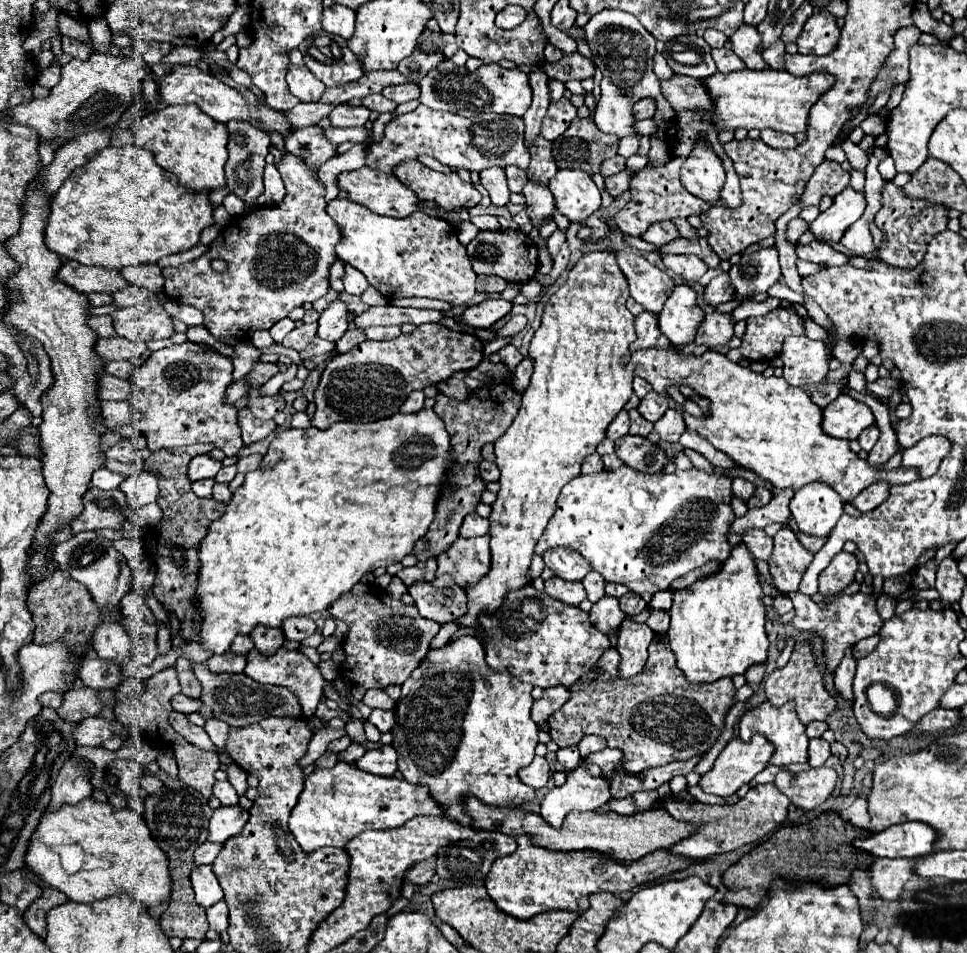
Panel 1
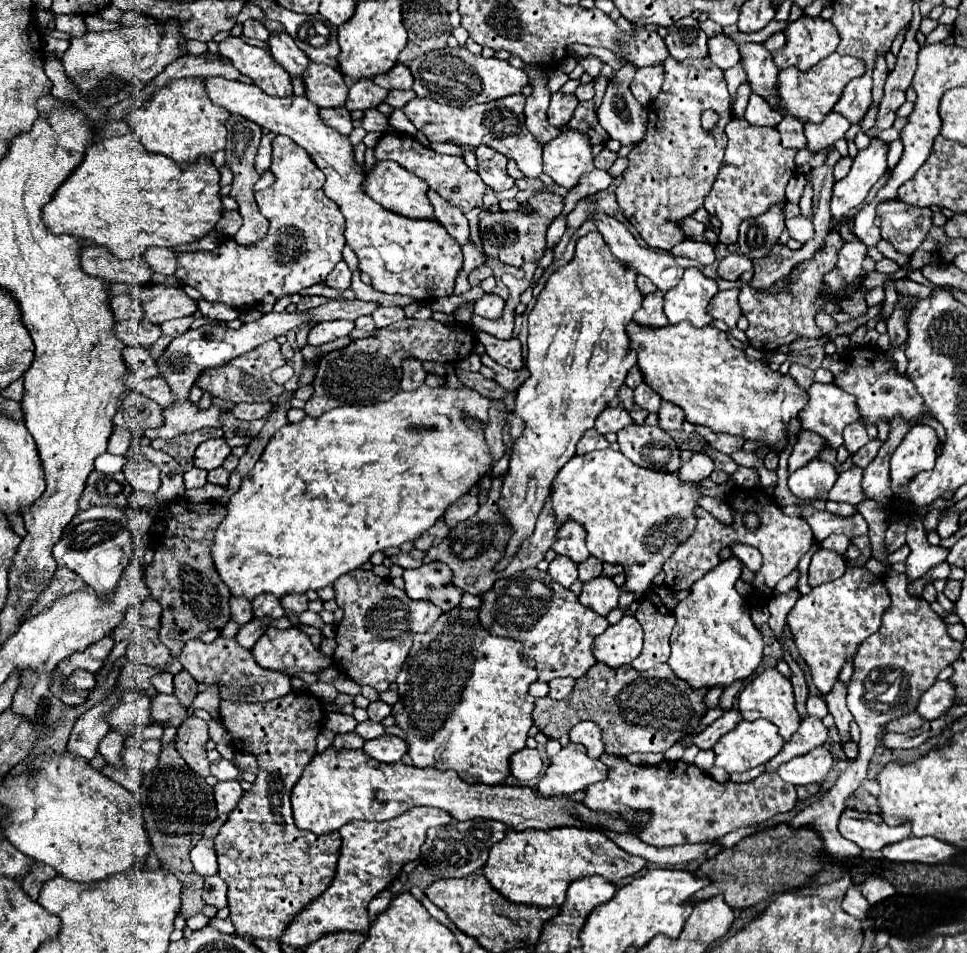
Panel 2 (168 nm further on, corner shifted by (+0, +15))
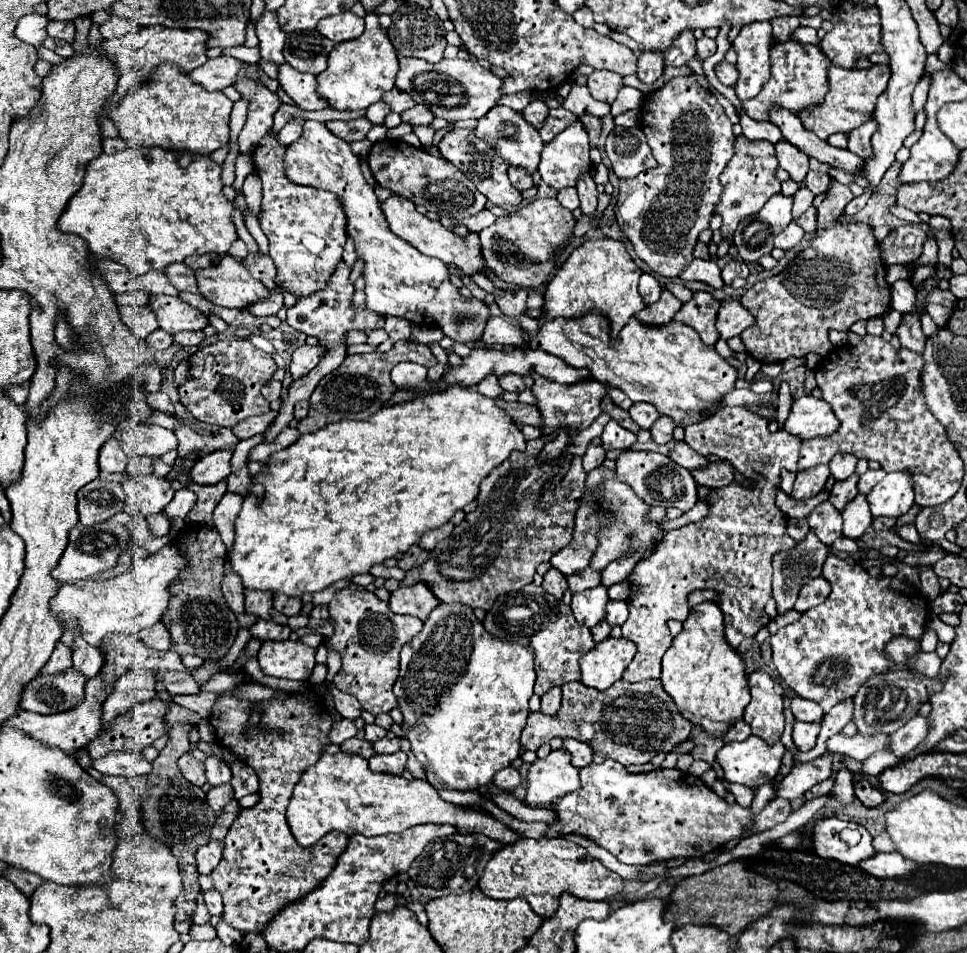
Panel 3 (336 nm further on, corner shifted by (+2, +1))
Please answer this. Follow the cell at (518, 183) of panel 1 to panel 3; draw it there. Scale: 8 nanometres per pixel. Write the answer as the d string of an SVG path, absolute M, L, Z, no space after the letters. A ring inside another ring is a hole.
M510 168L508 170L508 176L510 176L510 182L518 188L518 190L526 190L526 188L532 188L534 182L532 182L532 176L528 176L528 172L524 168Z

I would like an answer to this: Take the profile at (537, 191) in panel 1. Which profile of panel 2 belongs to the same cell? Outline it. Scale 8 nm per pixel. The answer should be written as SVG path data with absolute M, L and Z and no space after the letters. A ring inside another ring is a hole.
M506 96L504 100L492 100L488 104L476 104L476 106L448 106L438 104L428 98L410 100L402 110L408 116L408 120L430 140L430 142L448 142L454 140L462 146L478 148L478 146L490 146L504 154L506 158L512 158L524 176L538 178L542 174L542 148L532 140L532 134L528 132L524 124L524 102L526 96Z

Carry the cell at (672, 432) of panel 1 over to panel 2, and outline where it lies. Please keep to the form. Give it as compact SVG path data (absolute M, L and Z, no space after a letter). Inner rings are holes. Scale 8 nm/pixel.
M662 402L660 410L658 410L658 418L660 418L658 426L664 428L666 432L682 430L682 424L686 420L682 408L676 408L676 404L672 404L672 402Z

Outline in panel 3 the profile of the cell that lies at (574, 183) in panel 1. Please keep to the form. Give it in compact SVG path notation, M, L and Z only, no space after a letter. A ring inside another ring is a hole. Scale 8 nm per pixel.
M576 120L544 146L538 172L542 180L556 190L574 186L578 174L592 168L588 152L590 146L586 130L582 122Z

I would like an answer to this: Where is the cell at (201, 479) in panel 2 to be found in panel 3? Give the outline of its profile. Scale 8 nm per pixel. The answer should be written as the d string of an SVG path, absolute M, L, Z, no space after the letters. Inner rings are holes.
M180 488L180 490L176 492L174 500L166 506L164 516L166 516L168 520L186 518L186 516L188 516L188 512L192 510L194 502L196 502L196 494L194 494L192 490L188 490L188 488Z

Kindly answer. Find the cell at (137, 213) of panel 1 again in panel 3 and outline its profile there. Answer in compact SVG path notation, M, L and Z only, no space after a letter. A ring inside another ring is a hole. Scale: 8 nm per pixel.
M126 148L122 152L116 152L116 154L100 154L98 158L94 158L88 166L86 166L86 174L84 174L84 184L82 188L72 196L72 200L68 202L64 214L60 216L58 220L58 226L62 232L70 232L70 234L78 234L80 238L86 240L88 248L92 254L96 256L102 256L102 258L110 258L118 264L124 264L130 272L134 274L146 274L150 270L164 270L168 264L174 264L174 262L182 262L186 256L202 256L202 254L208 254L208 252L214 252L214 254L220 254L224 256L228 252L228 248L232 246L234 240L238 240L238 234L236 234L236 226L234 226L234 220L232 220L232 214L234 214L234 204L224 196L222 188L222 168L220 164L216 164L210 156L202 156L202 154L194 154L192 156L192 162L182 168L178 164L178 154L174 154L172 150L164 150L164 148Z

